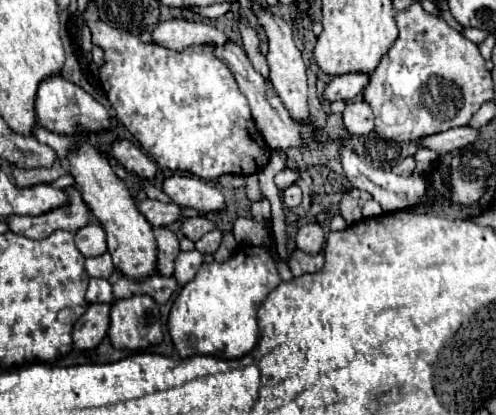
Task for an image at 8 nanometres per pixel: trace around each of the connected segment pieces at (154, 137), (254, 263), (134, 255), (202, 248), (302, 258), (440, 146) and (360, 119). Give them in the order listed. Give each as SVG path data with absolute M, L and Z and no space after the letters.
M90 1L84 13L92 31L92 43L102 47L104 65L100 67L100 83L108 95L110 105L116 111L118 121L134 135L142 149L168 171L186 171L204 181L218 181L222 175L252 175L260 173L270 157L272 149L264 143L260 131L254 125L248 99L238 89L228 65L214 55L210 45L192 45L184 51L172 51L156 43L142 43L138 35L130 31L112 29L98 19L96 5Z
M244 247L224 263L202 263L196 277L178 293L168 317L168 329L180 357L186 359L196 355L212 355L220 359L238 359L248 355L260 341L258 307L280 283L278 259L268 247Z
M82 145L78 153L70 155L70 173L76 179L76 187L82 193L84 203L90 207L92 215L102 223L108 237L108 253L112 255L114 267L128 279L138 281L140 277L150 277L158 273L156 257L156 239L152 225L140 215L134 199L130 197L124 181L120 181L108 161L92 145Z
M212 229L212 231L208 231L208 233L196 243L196 249L198 249L200 253L214 253L214 251L218 249L220 241L222 241L222 231Z
M294 251L290 255L290 263L288 263L290 271L294 273L294 277L300 277L304 273L316 273L324 267L324 255L318 253L318 255L308 255L304 251Z
M454 127L454 129L448 129L444 133L436 133L436 135L424 137L420 141L420 145L430 147L430 149L438 151L440 155L446 155L446 153L452 153L452 151L458 151L458 149L464 149L464 147L472 145L478 139L478 135L480 135L480 129Z
M350 101L344 109L344 127L352 135L368 135L374 131L374 115L368 103L364 101Z

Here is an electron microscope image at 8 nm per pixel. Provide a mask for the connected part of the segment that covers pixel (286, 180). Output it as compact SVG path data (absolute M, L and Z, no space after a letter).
M282 169L278 175L276 175L276 183L278 183L278 189L280 191L284 191L286 187L290 187L290 185L294 185L296 181L298 181L298 173L296 171L290 171L290 169Z

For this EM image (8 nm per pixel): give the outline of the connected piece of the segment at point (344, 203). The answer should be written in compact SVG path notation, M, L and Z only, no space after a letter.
M352 189L350 193L346 193L342 197L340 211L342 211L342 217L346 219L348 225L360 221L360 209L368 199L372 199L372 195L368 195L366 191L360 191L360 189Z

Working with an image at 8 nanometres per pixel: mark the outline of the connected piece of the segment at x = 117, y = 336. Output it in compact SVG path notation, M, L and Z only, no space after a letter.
M148 295L118 299L112 305L108 337L114 349L140 351L162 341L160 313Z

